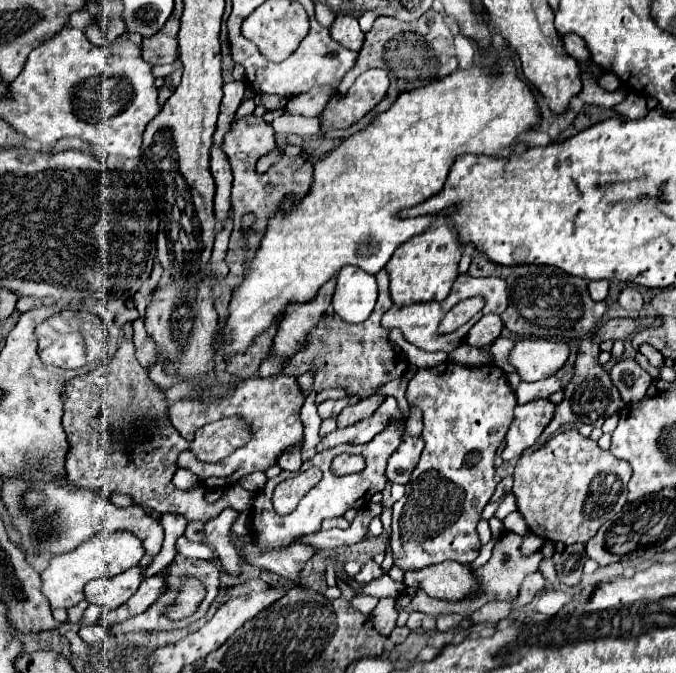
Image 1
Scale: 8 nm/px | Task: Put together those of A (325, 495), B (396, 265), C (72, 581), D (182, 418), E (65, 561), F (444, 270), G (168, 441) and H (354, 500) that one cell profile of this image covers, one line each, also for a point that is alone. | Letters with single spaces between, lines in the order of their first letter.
A H
B F
C E
D
G

